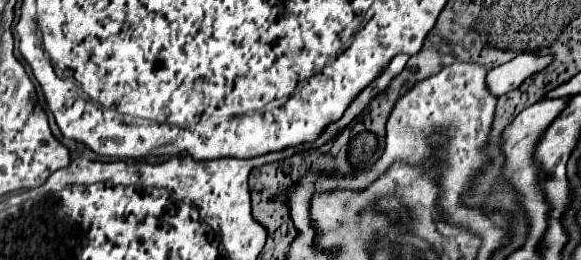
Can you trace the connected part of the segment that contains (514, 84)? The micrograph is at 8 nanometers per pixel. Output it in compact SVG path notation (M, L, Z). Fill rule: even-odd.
M517 55L513 61L493 67L487 75L487 85L489 91L497 97L517 89L527 77L539 73L543 67L547 67L553 61L551 55Z

